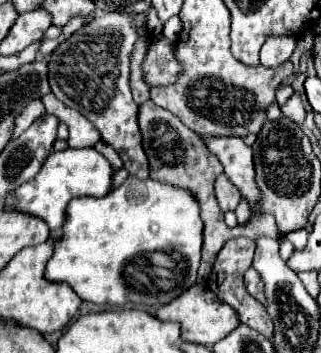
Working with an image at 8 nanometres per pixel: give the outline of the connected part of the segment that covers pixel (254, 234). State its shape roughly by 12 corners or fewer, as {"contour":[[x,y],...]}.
{"contour":[[153,101],[139,105],[151,179],[189,189],[203,229],[197,283],[225,241],[277,237],[264,213],[227,227],[203,139]]}

